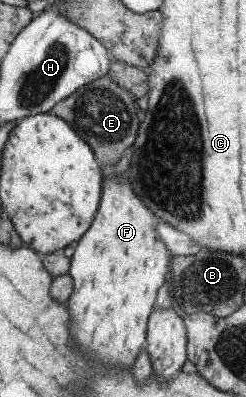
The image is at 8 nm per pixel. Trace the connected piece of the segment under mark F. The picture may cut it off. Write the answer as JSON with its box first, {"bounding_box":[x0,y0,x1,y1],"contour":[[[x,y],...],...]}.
{"bounding_box":[69,170,170,368],"contour":[[[112,170],[104,171],[103,198],[90,230],[77,242],[75,252],[71,257],[69,275],[74,279],[76,290],[70,298],[72,312],[72,336],[84,350],[98,350],[94,360],[102,360],[104,364],[134,368],[136,359],[147,342],[147,332],[151,314],[156,309],[155,304],[159,290],[169,276],[170,256],[167,244],[158,232],[162,222],[155,212],[136,194],[131,180],[126,176],[112,176]]]}

